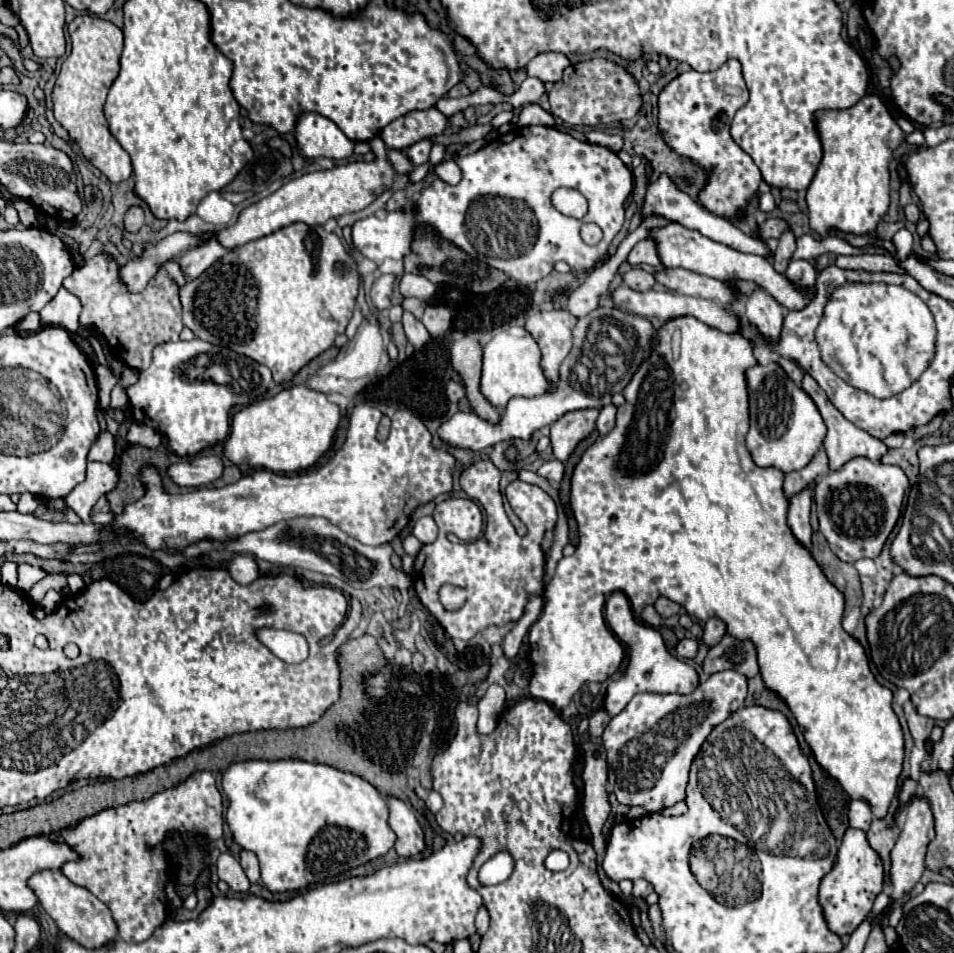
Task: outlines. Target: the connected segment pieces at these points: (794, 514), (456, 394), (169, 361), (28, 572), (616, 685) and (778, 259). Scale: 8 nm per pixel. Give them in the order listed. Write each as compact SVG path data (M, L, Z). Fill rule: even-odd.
M815 483L799 491L789 499L789 527L793 535L805 545L811 547L811 525L809 525L809 513L811 513L811 503L813 503L813 489Z
M449 381L449 383L445 385L445 395L450 403L457 403L459 399L465 397L465 389L459 381Z
M203 339L163 343L153 351L153 363L139 375L139 381L126 389L131 408L139 423L153 427L161 435L169 437L169 447L181 457L193 457L199 451L225 441L229 435L229 413L235 405L249 405L261 397L271 379L271 371L265 365L249 357L235 357L237 377L227 385L217 385L211 379L197 375L197 359L209 355L209 351L219 353L221 347L211 345ZM185 363L185 375L183 375ZM193 365L193 377L191 377Z
M19 565L19 581L17 581L17 589L19 591L29 591L37 581L45 579L47 575L51 575L49 571L41 569L41 567L33 567L33 565Z
M617 591L607 599L605 619L611 627L611 631L623 641L626 650L629 651L629 663L627 663L623 677L619 677L607 685L605 711L611 717L617 715L619 711L623 711L633 695L643 693L643 691L649 691L649 693L681 693L681 695L695 691L695 687L699 683L697 671L691 665L687 665L687 663L679 661L677 657L673 657L671 653L667 653L667 647L663 643L659 631L645 627L645 625L641 625L641 621L635 619L631 605L623 593Z
M787 231L787 233L779 239L779 247L777 247L777 251L775 251L775 263L773 263L773 267L775 267L777 273L783 275L783 273L787 271L793 253L795 253L795 235L793 235L791 231Z

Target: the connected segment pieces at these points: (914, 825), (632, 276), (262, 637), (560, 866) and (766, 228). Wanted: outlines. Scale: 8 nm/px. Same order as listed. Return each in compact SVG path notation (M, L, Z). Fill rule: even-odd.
M925 797L913 799L913 803L907 809L907 819L903 825L903 831L895 843L895 849L891 851L891 883L893 883L893 899L903 899L913 885L919 881L923 869L925 869L925 851L929 841L933 839L933 815L929 811L929 803Z
M631 269L623 275L623 283L635 291L649 291L655 285L655 279L651 273L647 273L643 269Z
M259 627L255 629L255 637L279 659L285 663L301 663L307 653L307 641L303 635L293 633L293 631L279 631L279 629L269 629L269 627Z
M551 851L547 857L545 857L545 867L551 869L551 871L565 871L569 867L569 857L567 853L563 851Z
M771 217L771 219L767 219L767 221L761 225L761 235L763 235L763 239L769 239L769 237L779 239L787 229L789 229L789 223L787 223L785 219Z

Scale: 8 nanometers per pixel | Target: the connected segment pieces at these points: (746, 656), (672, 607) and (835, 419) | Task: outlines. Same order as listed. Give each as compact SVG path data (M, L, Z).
M725 635L715 647L711 647L703 661L705 675L713 675L727 669L739 671L747 679L755 677L759 673L759 665L755 659L753 643L737 641L731 635Z
M659 597L659 599L655 601L655 609L657 609L663 617L671 617L671 615L677 615L677 613L681 611L681 605L675 603L675 601L671 601L671 599L667 599L667 597Z
M803 373L801 389L815 401L815 405L817 405L817 409L819 409L819 413L821 413L825 425L827 425L827 437L825 437L823 447L825 447L825 451L827 451L827 455L829 455L829 471L841 469L847 461L851 461L851 459L855 459L855 457L867 457L867 459L871 459L871 461L879 461L879 459L889 451L889 447L887 447L883 441L871 437L867 431L863 431L863 429L855 427L853 423L849 423L849 421L829 403L825 391L821 391L821 387L817 385L817 381L815 381L809 373Z

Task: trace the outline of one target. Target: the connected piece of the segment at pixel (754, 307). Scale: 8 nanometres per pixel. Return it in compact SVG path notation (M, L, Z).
M755 291L751 297L747 297L745 319L759 331L759 335L767 343L779 341L779 333L783 325L781 305L765 291Z

